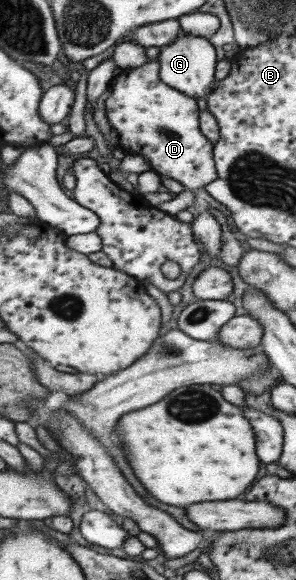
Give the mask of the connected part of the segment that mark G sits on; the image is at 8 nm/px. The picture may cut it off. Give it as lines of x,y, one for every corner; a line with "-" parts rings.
180,32
172,43
160,46
158,56
154,61
158,63
158,77
162,83
176,89
188,97
197,99
210,93
214,81
215,59
214,46
205,37

